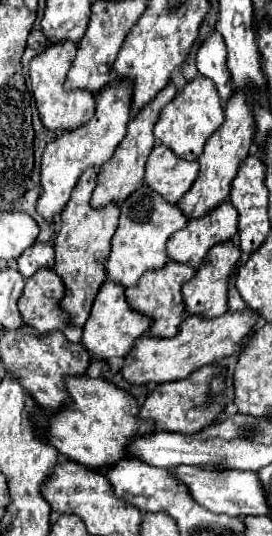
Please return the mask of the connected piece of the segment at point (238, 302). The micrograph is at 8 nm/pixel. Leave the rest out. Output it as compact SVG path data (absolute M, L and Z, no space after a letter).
M231 279L231 283L229 283L229 311L241 311L241 309L245 309L247 305L245 305L245 301L241 299L241 295L239 295L239 291L235 289L235 283L233 283L233 279Z

